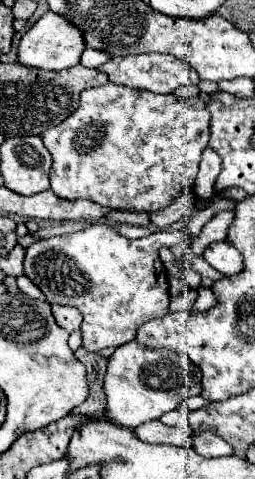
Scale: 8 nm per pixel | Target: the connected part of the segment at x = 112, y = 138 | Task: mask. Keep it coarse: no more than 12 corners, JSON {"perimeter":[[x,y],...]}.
{"perimeter":[[85,89],[51,189],[159,211],[195,187],[205,101]]}

